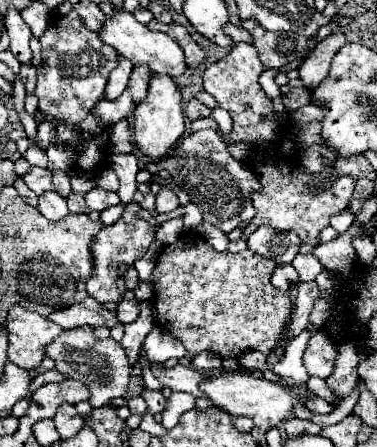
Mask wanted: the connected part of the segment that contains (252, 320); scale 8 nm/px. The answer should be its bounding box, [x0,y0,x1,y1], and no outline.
[153,232,293,358]

